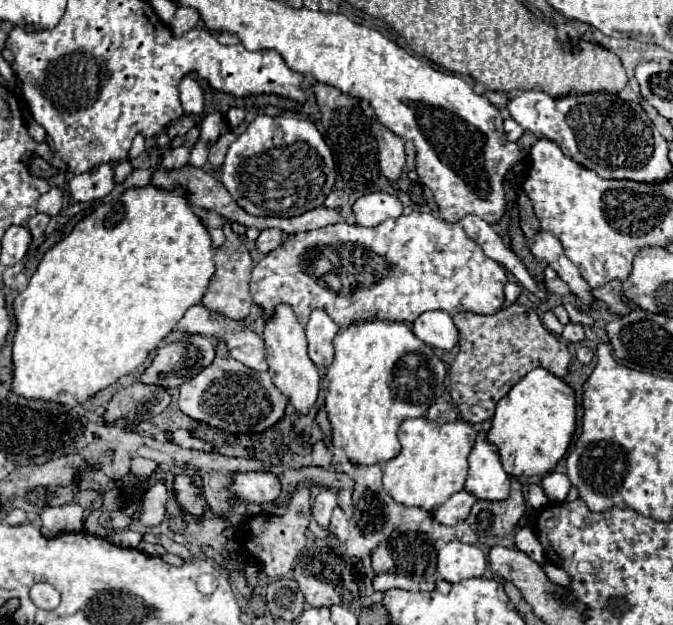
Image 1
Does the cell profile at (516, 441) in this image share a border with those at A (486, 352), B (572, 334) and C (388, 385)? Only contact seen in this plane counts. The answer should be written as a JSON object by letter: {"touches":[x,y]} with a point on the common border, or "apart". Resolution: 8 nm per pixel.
{"A":{"touches":[521,378]},"B":"apart","C":"apart"}

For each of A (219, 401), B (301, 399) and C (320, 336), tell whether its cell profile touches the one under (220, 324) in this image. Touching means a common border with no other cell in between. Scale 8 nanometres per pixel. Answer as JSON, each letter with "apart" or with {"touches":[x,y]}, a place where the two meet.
{"A":{"touches":[243,364]},"B":{"touches":[265,352]},"C":"apart"}

